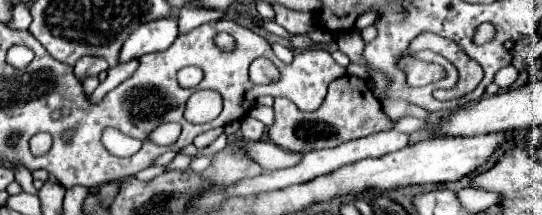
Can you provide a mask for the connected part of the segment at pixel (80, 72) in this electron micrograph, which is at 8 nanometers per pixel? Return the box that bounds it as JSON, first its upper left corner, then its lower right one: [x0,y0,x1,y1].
[74,56,108,80]

